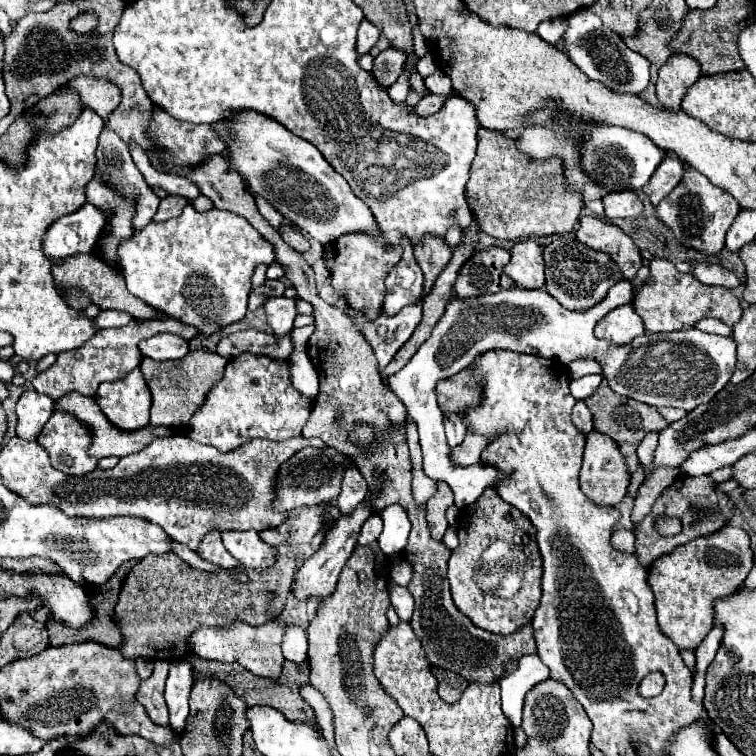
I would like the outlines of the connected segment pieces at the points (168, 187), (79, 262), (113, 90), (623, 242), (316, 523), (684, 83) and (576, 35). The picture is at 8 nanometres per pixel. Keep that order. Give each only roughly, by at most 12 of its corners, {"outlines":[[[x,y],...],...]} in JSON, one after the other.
{"outlines":[[[130,140],[132,160],[148,186],[193,200],[201,194],[190,178],[158,172],[144,148]],[[94,254],[52,266],[56,288],[72,288],[100,310],[154,318],[130,296],[122,272]],[[78,76],[64,88],[78,90],[82,104],[106,120],[122,92],[96,76]],[[594,216],[580,218],[576,238],[608,252],[626,280],[644,264],[630,236]],[[324,506],[292,510],[286,524],[258,532],[260,540],[308,544],[322,528]],[[672,54],[658,70],[656,98],[680,110],[700,78],[692,56]],[[590,10],[568,18],[558,48],[586,76],[638,94],[650,62]]]}

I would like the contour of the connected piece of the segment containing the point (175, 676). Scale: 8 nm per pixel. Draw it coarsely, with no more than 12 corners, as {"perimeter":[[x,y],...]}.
{"perimeter":[[170,662],[164,700],[170,726],[186,727],[194,678],[190,664]]}

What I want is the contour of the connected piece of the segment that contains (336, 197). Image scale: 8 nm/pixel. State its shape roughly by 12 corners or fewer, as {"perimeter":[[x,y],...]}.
{"perimeter":[[256,112],[214,124],[230,168],[320,244],[372,212],[310,142]]}

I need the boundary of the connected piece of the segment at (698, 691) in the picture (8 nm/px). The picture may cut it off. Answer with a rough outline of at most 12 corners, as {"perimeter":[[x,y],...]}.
{"perimeter":[[714,626],[696,648],[692,696],[702,702],[706,670],[716,656],[722,628]]}

